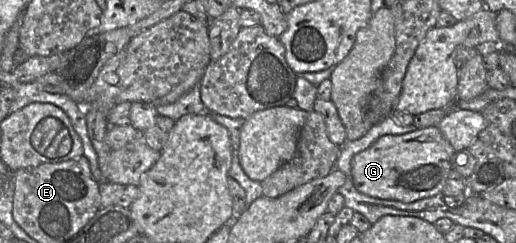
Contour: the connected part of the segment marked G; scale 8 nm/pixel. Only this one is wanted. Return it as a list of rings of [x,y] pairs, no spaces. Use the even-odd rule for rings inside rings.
[[[437,126],[402,135],[384,135],[352,158],[355,188],[368,196],[412,203],[442,194],[456,151]]]

